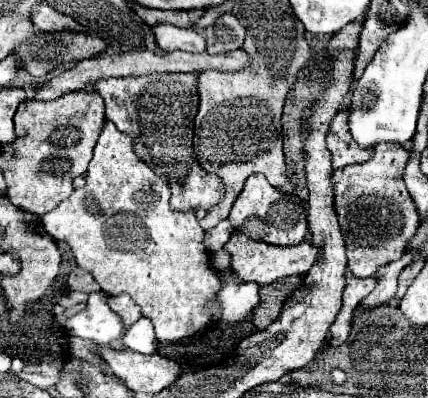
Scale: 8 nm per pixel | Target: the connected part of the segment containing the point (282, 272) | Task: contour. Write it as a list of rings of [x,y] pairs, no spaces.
[[[232,232],[230,240],[226,242],[224,248],[228,250],[230,260],[232,260],[232,272],[242,280],[246,280],[246,282],[252,280],[252,282],[258,282],[260,286],[262,284],[272,284],[272,282],[288,278],[288,276],[306,274],[310,270],[310,266],[314,264],[316,254],[318,254],[316,248],[310,242],[302,242],[302,244],[290,246],[290,248],[280,248],[280,246],[272,246],[272,244],[266,244],[266,242],[250,240],[240,232]]]

